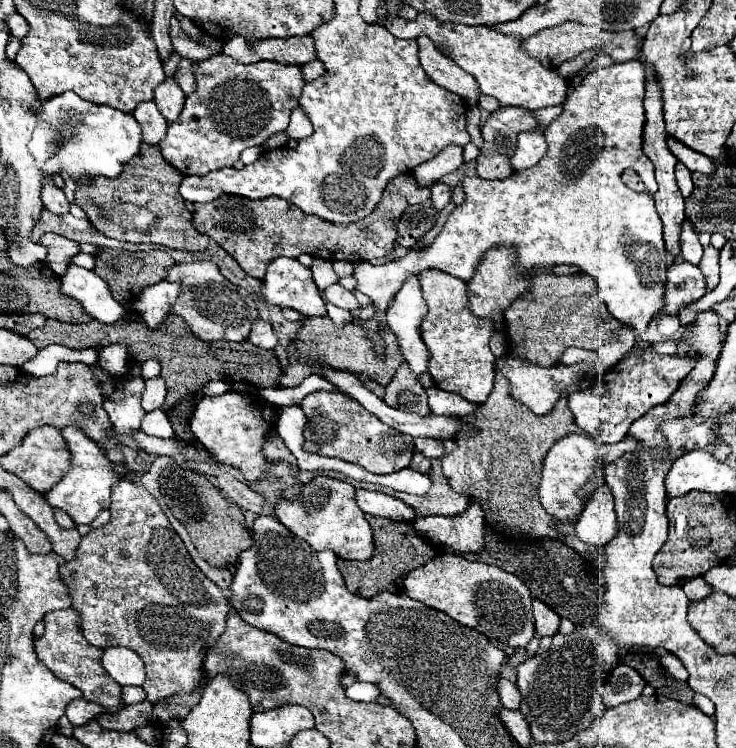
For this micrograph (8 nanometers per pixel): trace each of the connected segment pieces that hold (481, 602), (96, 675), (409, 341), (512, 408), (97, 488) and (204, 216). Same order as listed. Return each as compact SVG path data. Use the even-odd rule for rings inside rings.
M442 553L424 567L410 571L404 579L404 589L408 597L432 609L444 611L458 623L478 629L486 637L504 641L510 647L526 647L528 641L536 635L530 589L520 577L506 573L500 567Z
M66 609L66 611L52 611L44 617L46 631L40 639L36 639L36 653L38 661L48 667L58 679L74 685L76 689L82 691L84 699L98 703L104 707L106 713L118 713L124 709L122 701L122 685L118 685L105 671L100 658L103 650L90 645L80 629L80 613L76 609Z
M412 275L402 285L402 289L396 293L394 303L388 307L386 323L396 333L404 359L408 361L408 365L416 373L416 377L420 373L428 371L428 367L426 367L428 351L418 333L418 325L422 323L424 315L426 315L426 303L422 299L418 279L416 279L416 275Z
M496 373L496 383L488 401L482 403L476 413L464 417L464 421L476 425L478 431L470 433L470 437L458 437L458 447L442 457L442 471L452 489L466 493L468 497L476 497L484 507L488 525L496 531L528 535L534 539L560 537L556 529L558 521L554 521L538 501L538 477L542 471L542 457L546 457L548 449L558 439L566 437L566 433L582 431L568 411L568 395L570 393L564 393L562 401L558 401L550 413L534 415L510 397L506 377Z
M66 427L64 429L64 439L70 445L70 451L74 455L74 467L44 497L52 507L58 507L58 509L66 511L74 519L76 525L90 525L104 509L110 509L112 485L116 485L120 481L120 475L116 475L114 463L106 457L106 451L96 441L92 441L84 431L80 431L76 427Z
M400 175L386 185L380 203L368 217L350 225L340 225L312 217L278 197L254 201L224 193L210 203L194 203L192 225L226 249L248 275L264 279L268 263L278 257L298 257L300 253L308 253L328 261L342 259L352 263L364 261L366 257L384 257L396 247L396 225L404 209L428 199L430 189L418 187L412 175Z

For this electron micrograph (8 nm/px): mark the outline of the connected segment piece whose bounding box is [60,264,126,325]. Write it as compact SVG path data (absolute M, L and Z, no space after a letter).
M71 264L68 273L60 277L60 291L63 294L74 297L86 313L102 323L118 323L122 321L126 309L120 305L104 279L100 279L93 270Z

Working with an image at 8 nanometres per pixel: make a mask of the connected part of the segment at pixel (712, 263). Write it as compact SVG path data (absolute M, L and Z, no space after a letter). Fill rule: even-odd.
M712 245L704 247L704 255L698 267L706 277L706 291L712 291L718 285L718 257L720 257L720 251L716 247Z

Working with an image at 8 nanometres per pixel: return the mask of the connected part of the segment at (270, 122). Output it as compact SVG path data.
M222 53L208 57L204 61L196 61L194 77L198 85L196 91L186 99L180 117L168 125L168 133L160 143L162 157L182 175L206 175L214 169L232 167L238 161L242 149L262 145L270 135L284 131L286 125L290 123L292 109L298 105L302 87L306 85L302 77L302 65L284 65L274 61L244 65Z

